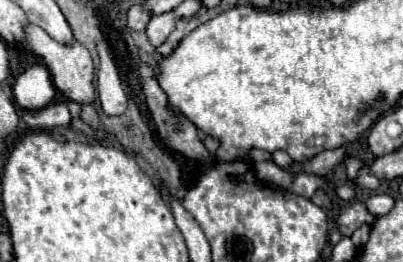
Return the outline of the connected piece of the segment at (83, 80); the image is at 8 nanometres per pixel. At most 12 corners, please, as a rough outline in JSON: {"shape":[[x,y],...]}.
{"shape":[[24,25],[26,47],[44,59],[54,85],[76,103],[92,103],[88,49],[56,43]]}

